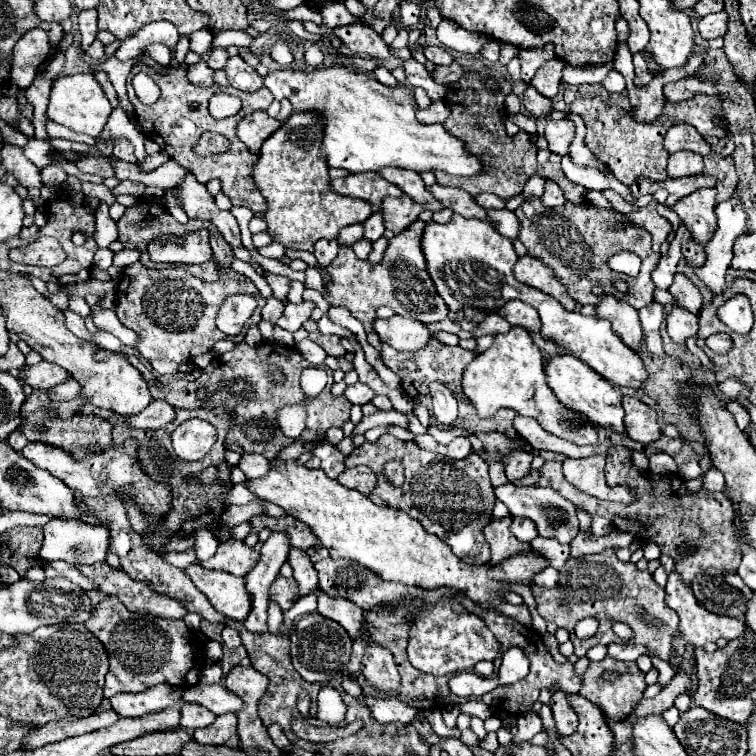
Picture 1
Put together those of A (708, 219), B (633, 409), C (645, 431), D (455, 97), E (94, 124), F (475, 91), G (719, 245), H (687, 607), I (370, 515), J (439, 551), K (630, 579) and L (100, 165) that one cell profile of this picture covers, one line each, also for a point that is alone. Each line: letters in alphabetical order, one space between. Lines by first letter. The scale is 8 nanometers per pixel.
A
B C
D F
E
G
H
I J
K
L

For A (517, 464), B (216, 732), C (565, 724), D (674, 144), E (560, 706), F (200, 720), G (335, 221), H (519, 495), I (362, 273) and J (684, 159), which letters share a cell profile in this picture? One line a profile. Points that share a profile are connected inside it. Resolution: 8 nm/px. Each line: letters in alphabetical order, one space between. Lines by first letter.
A
B
C E
D
F
G
H
I
J

